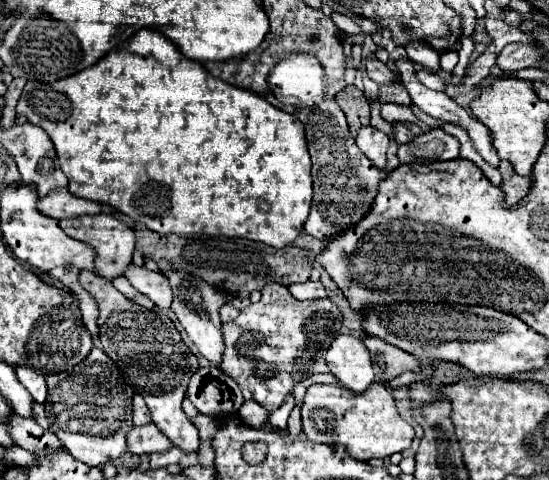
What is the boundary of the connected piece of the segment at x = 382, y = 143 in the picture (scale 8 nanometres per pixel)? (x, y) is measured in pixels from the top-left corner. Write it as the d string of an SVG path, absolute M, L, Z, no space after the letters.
M367 125L359 131L355 141L357 141L357 147L363 151L363 155L371 159L371 163L377 169L385 169L385 151L389 145L389 137L383 131Z

